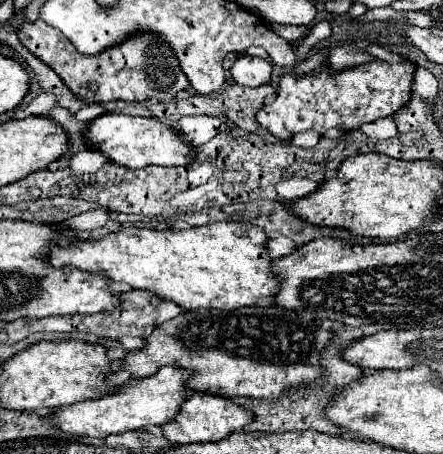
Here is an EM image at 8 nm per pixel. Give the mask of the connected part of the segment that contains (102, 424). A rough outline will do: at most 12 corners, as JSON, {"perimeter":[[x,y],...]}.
{"perimeter":[[165,366],[107,398],[51,414],[59,430],[105,438],[175,420],[191,370]]}

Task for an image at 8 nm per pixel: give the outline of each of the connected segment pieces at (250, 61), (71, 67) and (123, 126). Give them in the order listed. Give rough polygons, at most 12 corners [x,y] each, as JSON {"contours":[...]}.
{"contours":[[[239,56],[231,74],[243,86],[271,80],[271,62]],[[61,30],[17,36],[87,104],[169,102],[189,86],[161,36],[135,32],[95,56]],[[103,114],[85,134],[127,168],[187,166],[195,148],[157,118]]]}

